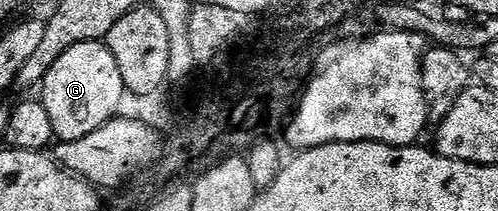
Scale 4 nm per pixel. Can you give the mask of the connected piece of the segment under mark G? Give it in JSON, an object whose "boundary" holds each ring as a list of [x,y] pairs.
{"boundary":[[[90,41],[89,43],[77,43],[77,47],[69,47],[53,67],[43,76],[41,82],[41,100],[45,111],[49,111],[49,119],[53,122],[53,131],[60,142],[76,141],[101,127],[106,121],[111,120],[120,112],[125,98],[125,86],[123,72],[117,67],[117,59],[113,51],[109,51],[103,41]]]}

